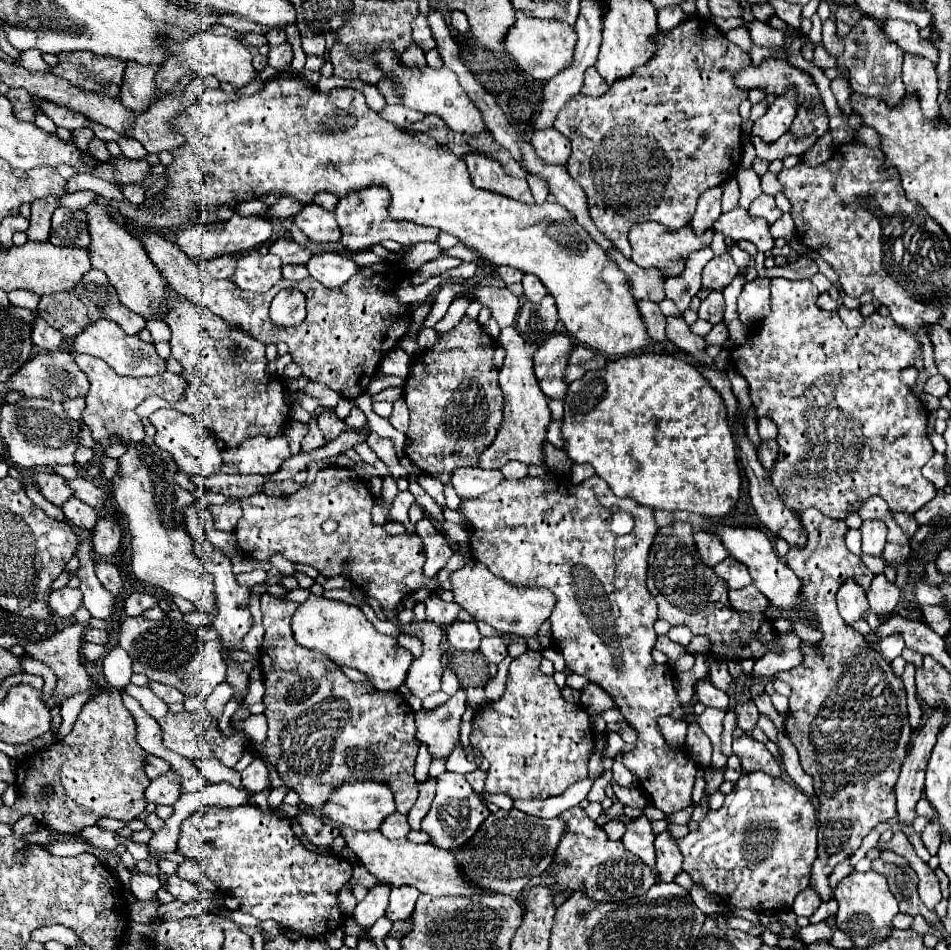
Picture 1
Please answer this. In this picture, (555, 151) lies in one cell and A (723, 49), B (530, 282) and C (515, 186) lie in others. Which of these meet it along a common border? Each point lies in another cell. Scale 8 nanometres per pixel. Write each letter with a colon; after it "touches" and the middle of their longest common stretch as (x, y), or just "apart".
A: touches (569, 142)
B: apart
C: apart

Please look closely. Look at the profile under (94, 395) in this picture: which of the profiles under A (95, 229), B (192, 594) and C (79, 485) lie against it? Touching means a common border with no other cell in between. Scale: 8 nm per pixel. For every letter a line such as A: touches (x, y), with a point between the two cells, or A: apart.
A: apart
B: touches (134, 442)
C: apart

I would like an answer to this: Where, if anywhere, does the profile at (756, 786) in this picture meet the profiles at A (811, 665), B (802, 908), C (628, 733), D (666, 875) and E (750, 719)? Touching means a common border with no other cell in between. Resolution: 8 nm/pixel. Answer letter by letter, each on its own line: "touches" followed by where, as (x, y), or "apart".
A: touches (816, 844)
B: touches (797, 895)
C: apart
D: touches (680, 853)
E: apart

